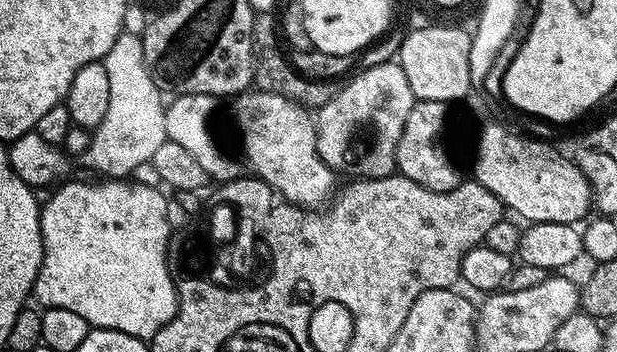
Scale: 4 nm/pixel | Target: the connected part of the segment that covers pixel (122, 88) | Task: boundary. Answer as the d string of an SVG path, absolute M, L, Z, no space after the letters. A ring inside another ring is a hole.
M124 32L120 34L102 64L105 72L109 72L109 112L105 112L105 120L101 120L101 124L96 126L90 135L91 142L95 145L95 159L92 160L91 166L95 170L100 170L103 173L100 175L106 176L108 179L123 180L134 175L131 173L138 166L146 167L151 161L153 152L157 152L157 148L161 148L161 144L168 141L165 98L145 64L143 40L138 33Z

